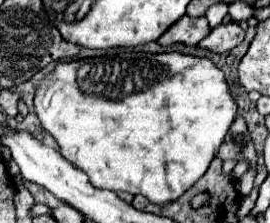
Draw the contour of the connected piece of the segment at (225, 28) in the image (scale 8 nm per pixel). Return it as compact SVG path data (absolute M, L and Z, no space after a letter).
M229 21L213 27L209 35L203 41L199 41L199 47L209 49L213 53L225 53L237 47L243 41L243 37L245 37L245 31L241 29L241 25L235 21Z

